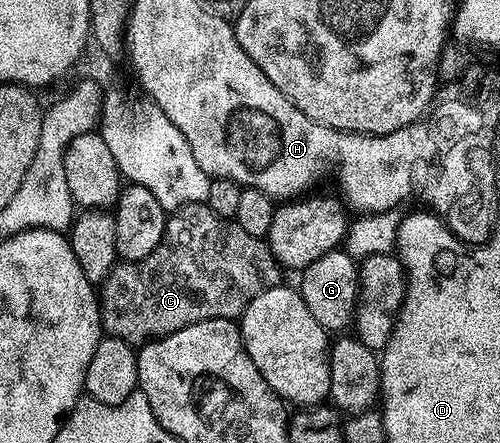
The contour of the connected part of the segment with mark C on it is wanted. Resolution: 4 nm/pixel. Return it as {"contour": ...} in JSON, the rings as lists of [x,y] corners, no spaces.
{"contour":[[[205,202],[186,204],[169,213],[164,238],[143,260],[115,264],[110,277],[100,285],[102,327],[109,335],[138,346],[149,338],[166,336],[189,324],[205,320],[234,320],[264,290],[283,283],[284,269],[261,236],[248,234],[238,221],[216,214]]]}

